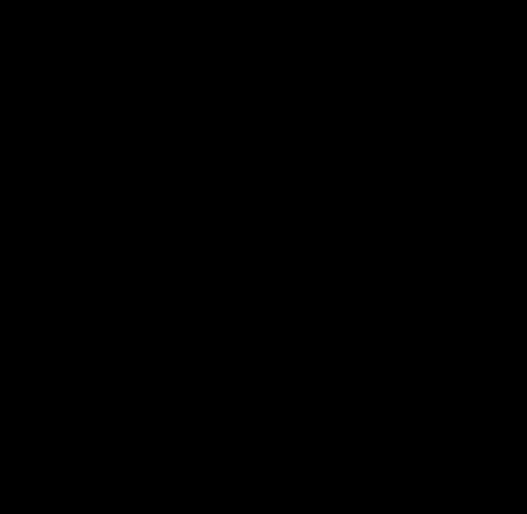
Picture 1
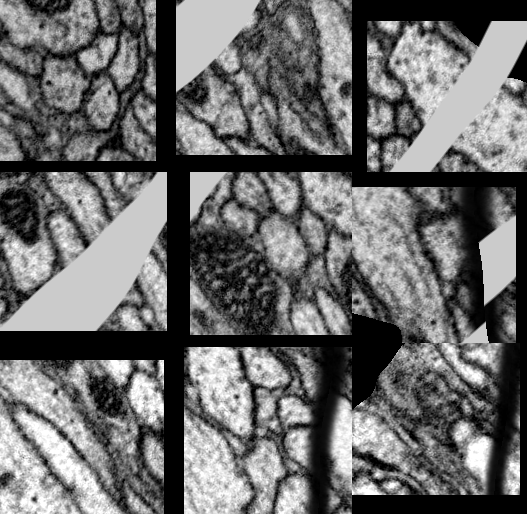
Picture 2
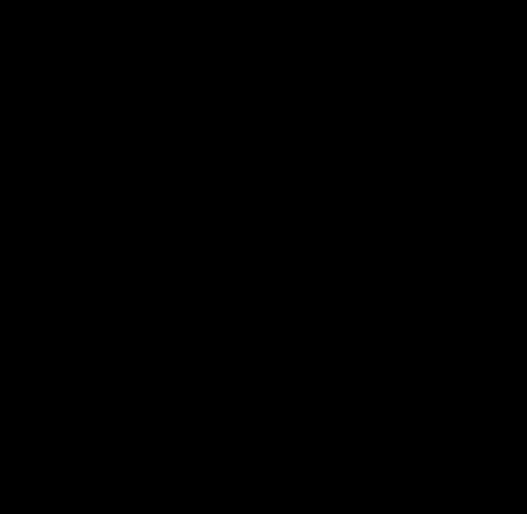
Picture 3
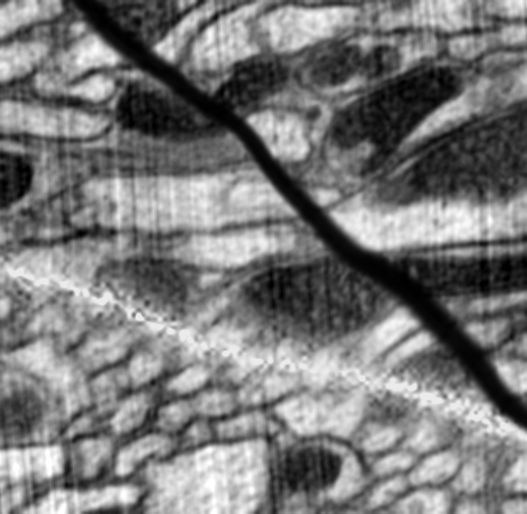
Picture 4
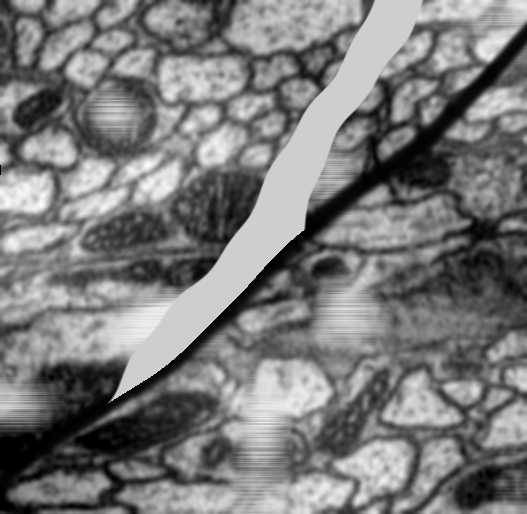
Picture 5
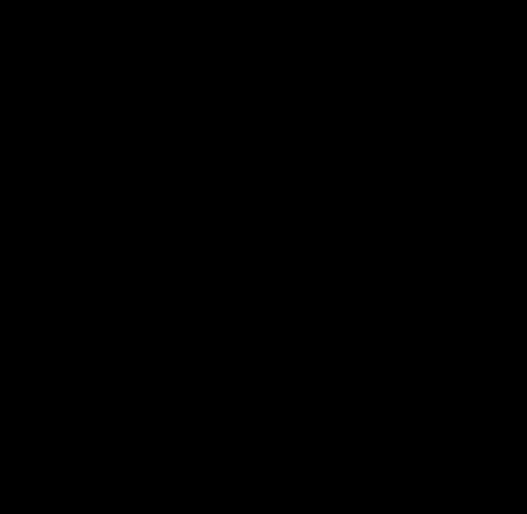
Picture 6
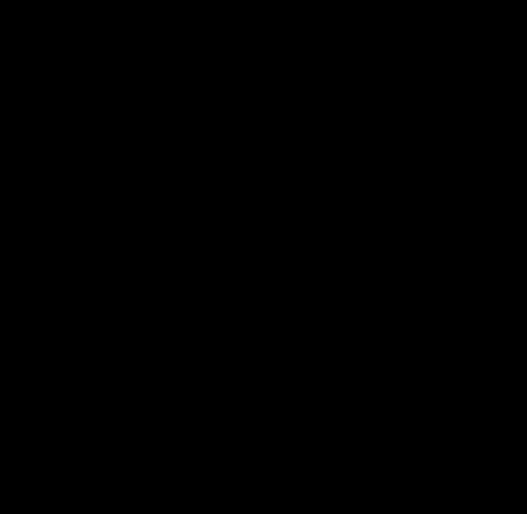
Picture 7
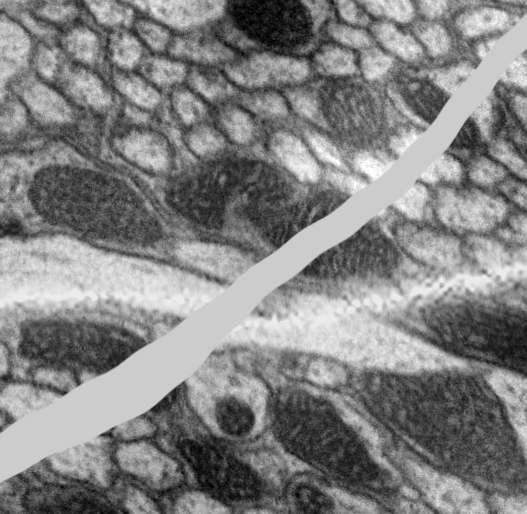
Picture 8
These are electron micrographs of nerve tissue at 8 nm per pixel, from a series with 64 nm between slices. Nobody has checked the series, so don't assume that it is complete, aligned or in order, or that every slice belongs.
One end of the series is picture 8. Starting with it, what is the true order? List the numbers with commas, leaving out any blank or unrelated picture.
8, 4, 5, 2

